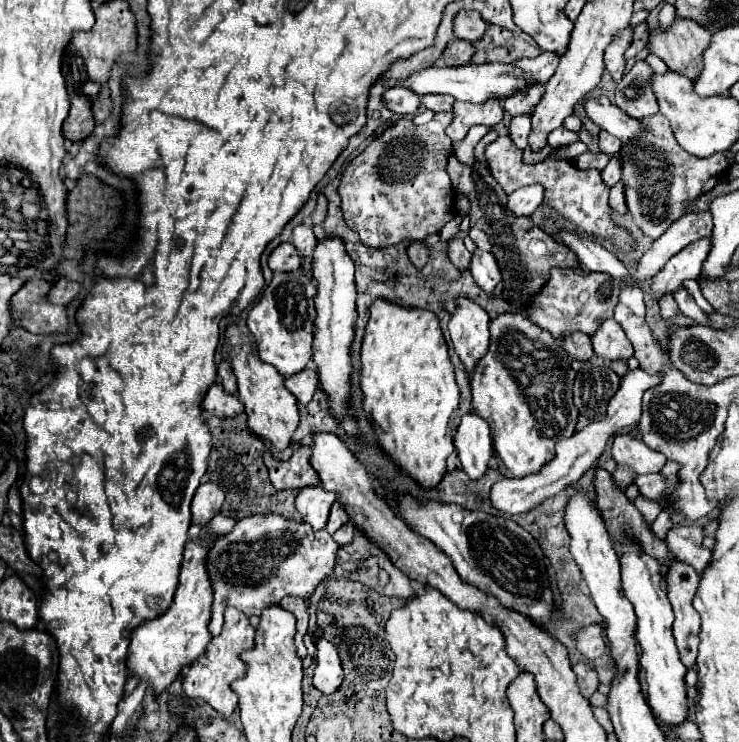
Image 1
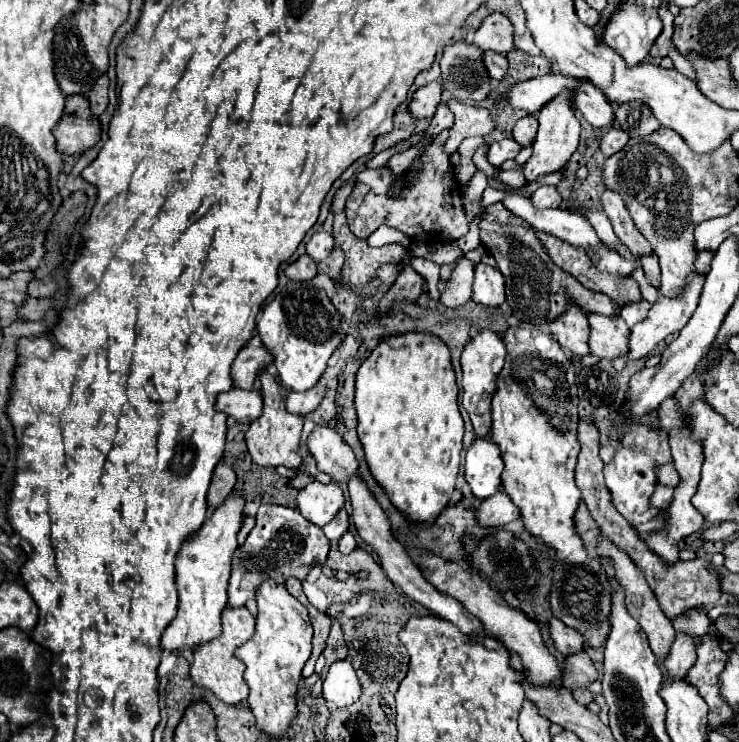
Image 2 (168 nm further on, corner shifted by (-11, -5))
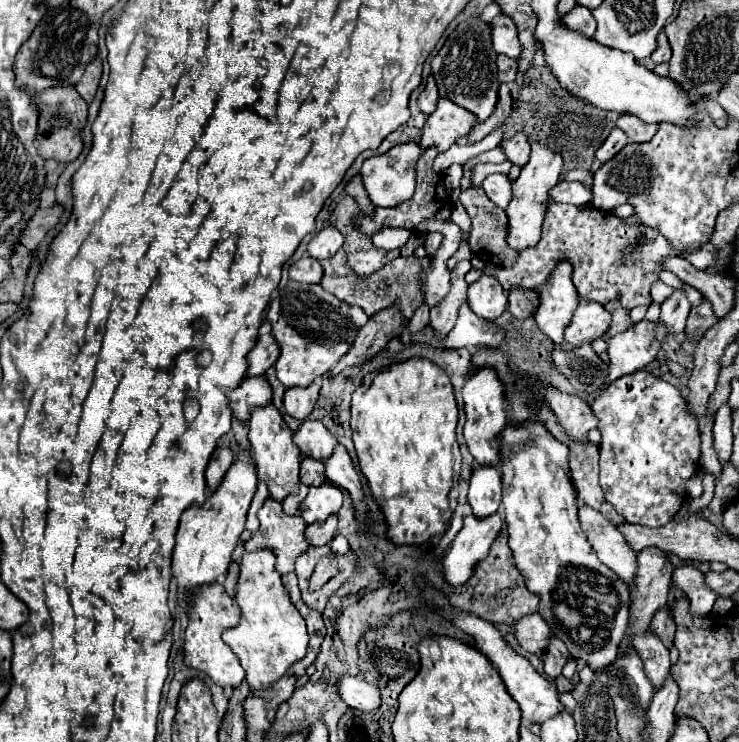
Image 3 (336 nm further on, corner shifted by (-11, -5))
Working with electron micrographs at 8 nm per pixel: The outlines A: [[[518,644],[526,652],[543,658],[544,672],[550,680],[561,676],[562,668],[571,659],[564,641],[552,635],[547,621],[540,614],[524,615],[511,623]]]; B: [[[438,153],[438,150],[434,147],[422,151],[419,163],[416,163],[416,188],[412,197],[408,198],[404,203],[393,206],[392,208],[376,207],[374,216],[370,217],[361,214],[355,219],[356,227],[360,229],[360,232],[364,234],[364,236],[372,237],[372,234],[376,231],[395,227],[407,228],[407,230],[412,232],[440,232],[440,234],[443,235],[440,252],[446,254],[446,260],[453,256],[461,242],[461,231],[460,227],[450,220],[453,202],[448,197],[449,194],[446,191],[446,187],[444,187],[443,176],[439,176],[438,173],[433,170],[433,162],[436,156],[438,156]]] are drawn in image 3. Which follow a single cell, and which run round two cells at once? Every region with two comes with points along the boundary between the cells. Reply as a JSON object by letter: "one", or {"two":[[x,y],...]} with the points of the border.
{"A":{"two":[[551,634],[543,649],[543,657]]},"B":"one"}

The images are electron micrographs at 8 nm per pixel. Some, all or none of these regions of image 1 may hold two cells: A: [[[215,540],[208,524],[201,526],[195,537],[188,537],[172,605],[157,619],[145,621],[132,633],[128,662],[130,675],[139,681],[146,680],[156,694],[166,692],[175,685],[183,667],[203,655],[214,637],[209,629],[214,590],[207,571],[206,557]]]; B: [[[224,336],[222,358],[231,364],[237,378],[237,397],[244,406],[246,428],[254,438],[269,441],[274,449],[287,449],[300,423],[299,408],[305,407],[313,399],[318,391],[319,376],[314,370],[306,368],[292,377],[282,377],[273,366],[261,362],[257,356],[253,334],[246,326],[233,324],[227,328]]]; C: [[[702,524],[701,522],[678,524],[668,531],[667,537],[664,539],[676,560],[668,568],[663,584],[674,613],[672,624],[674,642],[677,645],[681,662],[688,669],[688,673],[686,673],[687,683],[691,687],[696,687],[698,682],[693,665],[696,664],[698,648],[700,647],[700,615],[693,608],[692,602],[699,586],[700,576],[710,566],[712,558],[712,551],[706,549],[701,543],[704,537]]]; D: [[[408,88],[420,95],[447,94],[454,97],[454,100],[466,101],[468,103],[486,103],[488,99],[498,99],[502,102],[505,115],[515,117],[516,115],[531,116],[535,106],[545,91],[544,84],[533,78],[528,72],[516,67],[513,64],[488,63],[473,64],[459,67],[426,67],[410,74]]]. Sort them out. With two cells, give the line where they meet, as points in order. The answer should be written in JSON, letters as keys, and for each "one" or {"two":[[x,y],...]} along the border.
{"A":"one","B":{"two":[[286,378],[284,380],[284,387],[300,407]]},"C":{"two":[[676,560],[678,559],[688,564],[699,576]]},"D":{"two":[[540,84],[534,85],[522,92],[514,93],[503,102]]}}

